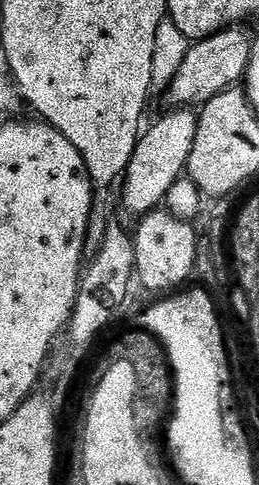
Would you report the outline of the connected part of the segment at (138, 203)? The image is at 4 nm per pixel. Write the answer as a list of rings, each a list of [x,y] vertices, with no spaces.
[[[178,106],[167,116],[162,116],[154,125],[147,127],[139,135],[138,145],[132,154],[132,162],[128,162],[126,174],[124,177],[124,200],[132,211],[137,214],[145,214],[161,209],[166,202],[166,195],[172,189],[172,186],[178,179],[184,176],[186,172],[186,163],[190,161],[192,146],[196,142],[196,128],[198,126],[198,112],[191,110],[186,106]]]

